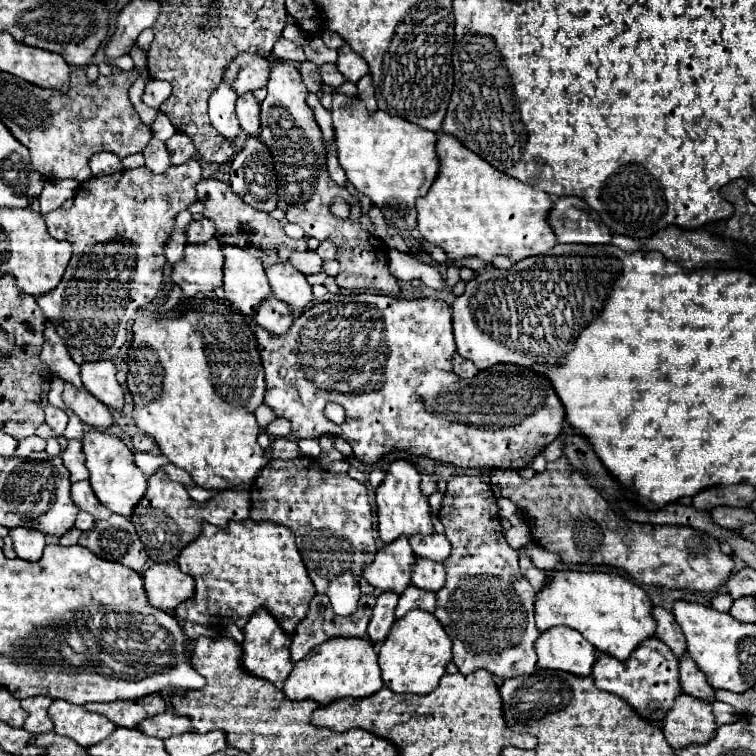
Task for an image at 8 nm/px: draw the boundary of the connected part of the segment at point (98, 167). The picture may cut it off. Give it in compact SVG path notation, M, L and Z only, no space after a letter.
M99 152L99 154L91 156L89 166L91 166L93 176L107 176L107 174L119 172L123 168L121 160L115 154L111 154L111 152Z

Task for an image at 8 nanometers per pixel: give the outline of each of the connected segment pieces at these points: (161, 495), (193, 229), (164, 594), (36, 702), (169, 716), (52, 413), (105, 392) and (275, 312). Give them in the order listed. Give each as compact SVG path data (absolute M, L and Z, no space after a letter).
M157 472L149 478L147 494L133 512L133 524L153 562L175 562L179 552L201 534L205 522L225 528L231 520L249 518L249 502L251 502L249 490L241 492L225 490L215 494L211 500L197 504L195 500L189 498L183 484L169 480L167 474L163 472Z
M201 218L199 222L191 222L187 226L187 242L199 244L199 242L207 242L215 236L215 226L211 226L211 222L207 218Z
M153 564L145 572L143 582L149 604L165 612L173 612L195 594L195 580L175 564Z
M35 696L21 700L21 708L27 712L27 720L23 728L31 734L45 734L53 730L53 722L47 716L47 708L53 700L49 696Z
M167 710L163 714L157 714L157 716L151 716L147 720L141 720L137 730L141 730L147 736L155 736L155 738L165 740L169 736L189 732L191 730L191 720L185 718L185 716L177 716L171 710Z
M47 406L45 408L45 422L51 426L51 430L55 432L55 438L59 438L67 426L67 414L55 406Z
M85 362L81 366L81 380L87 392L91 392L97 400L101 400L111 410L123 408L123 388L117 382L117 368L113 362Z
M269 296L259 306L259 312L255 312L255 322L273 334L285 334L293 324L293 312L285 302Z

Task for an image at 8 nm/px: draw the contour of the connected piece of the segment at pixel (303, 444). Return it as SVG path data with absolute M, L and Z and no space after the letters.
M303 438L297 442L301 452L305 456L311 456L311 458L317 458L321 454L321 444L319 444L319 438Z

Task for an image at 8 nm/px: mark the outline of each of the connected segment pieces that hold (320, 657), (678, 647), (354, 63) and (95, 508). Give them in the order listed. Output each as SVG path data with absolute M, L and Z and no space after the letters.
M333 638L297 662L281 690L289 700L315 700L319 706L329 706L341 698L367 698L383 686L381 670L377 666L377 652L371 640Z
M653 608L653 616L657 620L657 638L671 648L671 652L677 656L677 660L681 660L683 654L687 652L687 642L685 642L685 636L683 636L679 624L675 622L673 614L667 612L665 608Z
M343 44L343 46L339 48L337 70L345 76L345 80L349 80L349 82L353 82L353 84L357 84L363 76L369 74L367 62L365 62L359 54L355 54L355 52L349 48L349 44Z
M83 480L83 482L73 484L73 486L71 486L71 498L73 498L73 502L75 502L75 506L77 506L79 510L89 512L89 514L91 514L93 518L97 518L97 520L111 516L111 512L109 512L103 504L99 504L95 492L91 492L89 480Z

